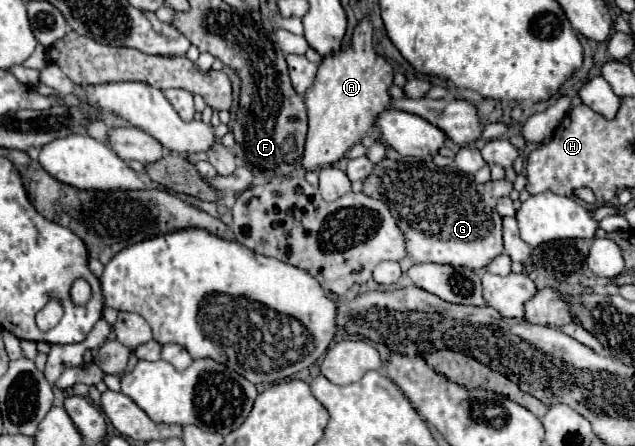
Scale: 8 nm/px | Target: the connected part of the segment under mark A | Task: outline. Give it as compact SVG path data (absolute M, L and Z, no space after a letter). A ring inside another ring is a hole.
M362 16L362 20L358 20L358 24L352 32L350 44L342 52L336 52L334 56L326 56L322 60L322 64L318 66L314 84L304 92L304 104L306 104L308 120L310 120L308 138L306 138L306 146L304 146L304 158L302 158L302 166L306 170L316 170L320 166L330 166L330 164L338 162L354 144L358 144L364 138L364 134L368 130L374 128L374 118L380 112L384 112L390 104L388 88L392 84L392 74L394 74L392 66L382 56L378 56L372 48L370 18Z

